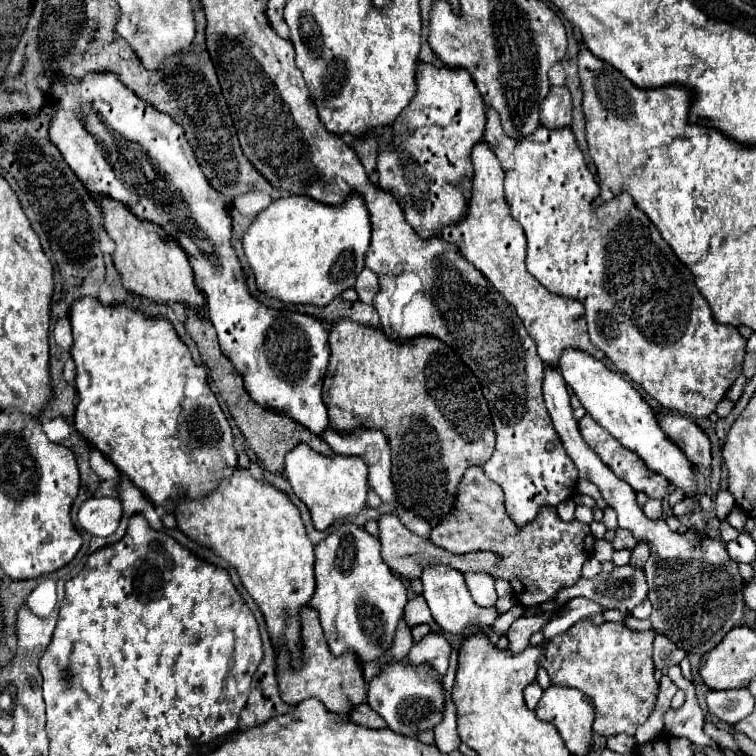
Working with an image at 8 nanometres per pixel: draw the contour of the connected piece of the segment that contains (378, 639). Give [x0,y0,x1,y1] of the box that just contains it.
[309,524,407,664]

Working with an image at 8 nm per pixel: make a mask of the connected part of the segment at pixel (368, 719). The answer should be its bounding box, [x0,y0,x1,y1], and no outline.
[349,704,387,728]

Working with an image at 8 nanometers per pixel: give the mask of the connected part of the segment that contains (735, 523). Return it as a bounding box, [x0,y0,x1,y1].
[727,506,747,532]

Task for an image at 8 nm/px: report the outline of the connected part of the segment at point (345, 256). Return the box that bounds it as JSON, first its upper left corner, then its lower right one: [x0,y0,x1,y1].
[243,194,371,306]

